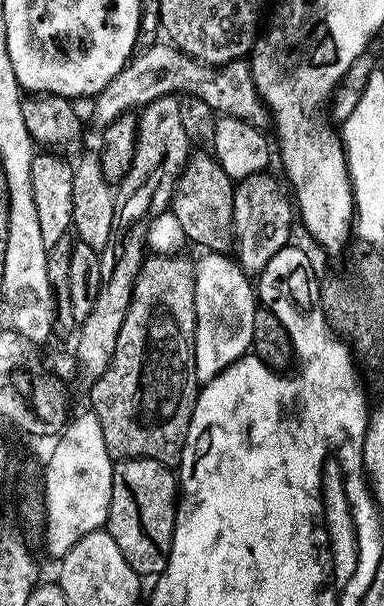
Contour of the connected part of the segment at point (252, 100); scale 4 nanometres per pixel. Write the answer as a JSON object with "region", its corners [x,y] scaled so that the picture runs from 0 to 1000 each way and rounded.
{"region":[[[411,73],[383,79],[370,91],[339,96],[326,111],[247,157],[253,168],[240,200],[271,211],[286,208],[315,188],[375,178],[411,162],[471,155],[516,162],[529,173],[557,182],[557,190],[620,195],[682,218],[703,213],[706,190],[664,145],[646,101],[620,99],[589,102],[581,109],[549,109],[479,89],[448,73]]]}

